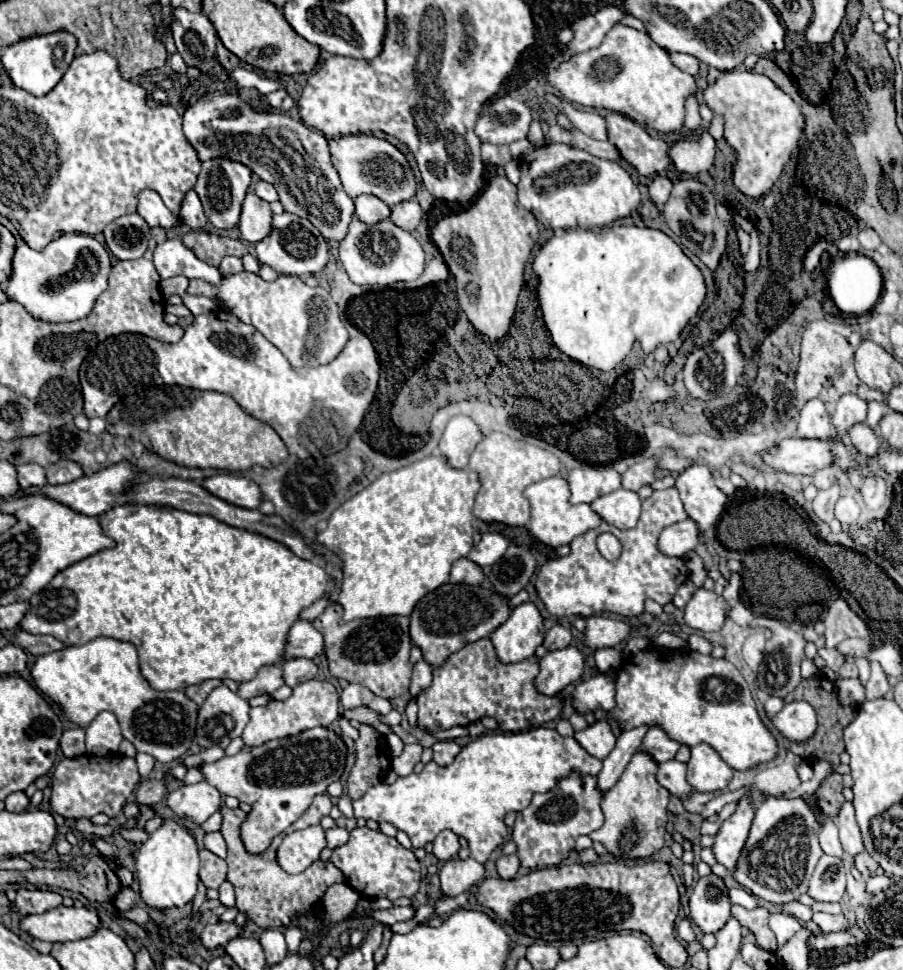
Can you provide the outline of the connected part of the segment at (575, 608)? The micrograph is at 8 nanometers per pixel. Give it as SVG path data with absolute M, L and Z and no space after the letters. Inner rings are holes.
M670 487L670 489L664 489L664 491L654 491L648 499L642 501L642 515L636 523L636 527L632 529L616 529L608 523L600 523L596 529L590 529L582 535L578 535L572 543L570 543L570 555L566 557L556 557L556 559L548 559L536 573L536 593L540 597L540 601L544 603L546 611L550 615L556 615L556 617L572 617L572 615L578 615L578 617L592 617L592 615L602 615L602 613L616 613L616 615L622 615L622 617L638 617L644 613L644 601L646 599L654 599L656 603L660 605L666 605L672 601L676 589L688 581L690 573L688 573L688 567L684 563L684 559L680 557L664 557L658 549L656 549L656 537L660 535L660 529L672 525L672 523L678 523L678 521L684 521L688 515L684 513L684 507L682 507L682 501L678 497L678 489L676 487ZM600 533L612 533L620 539L622 543L622 555L616 559L616 561L606 561L600 551L596 549L596 537Z

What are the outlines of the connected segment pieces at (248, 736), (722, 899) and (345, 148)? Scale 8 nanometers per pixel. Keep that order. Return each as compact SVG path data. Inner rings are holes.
M312 679L312 681L304 681L304 683L296 685L292 697L286 701L272 699L264 707L250 709L250 723L246 725L246 729L242 733L242 741L248 747L256 747L256 745L264 745L272 739L284 739L284 737L298 735L312 727L328 727L338 717L340 717L340 709L338 709L336 687L332 683Z
M716 875L702 877L690 895L690 919L702 929L702 933L720 931L730 919L728 887Z
M358 133L358 135L330 139L328 145L330 145L330 155L332 155L332 165L340 175L344 191L352 199L356 199L362 193L368 193L368 195L376 195L386 205L394 207L394 205L408 201L416 195L416 177L414 177L410 163L386 139Z

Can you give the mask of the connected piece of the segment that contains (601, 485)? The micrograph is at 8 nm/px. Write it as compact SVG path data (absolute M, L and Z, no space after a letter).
M586 465L582 469L572 469L568 473L570 485L570 503L592 503L600 495L608 495L620 489L620 473L612 467L594 467Z

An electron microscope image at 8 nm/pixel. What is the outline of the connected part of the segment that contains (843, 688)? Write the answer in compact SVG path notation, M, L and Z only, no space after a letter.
M838 679L836 681L836 695L844 707L858 707L866 701L864 687L862 687L860 679Z

